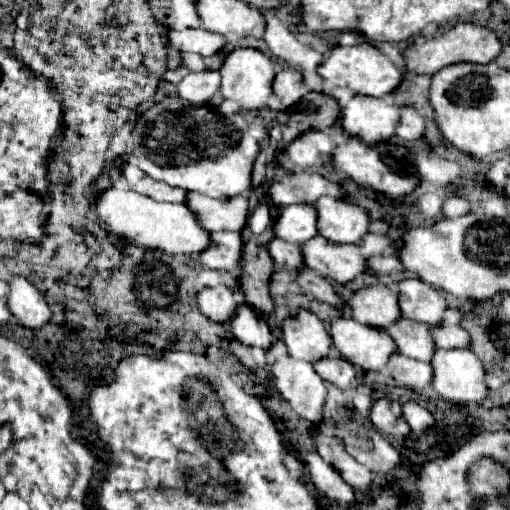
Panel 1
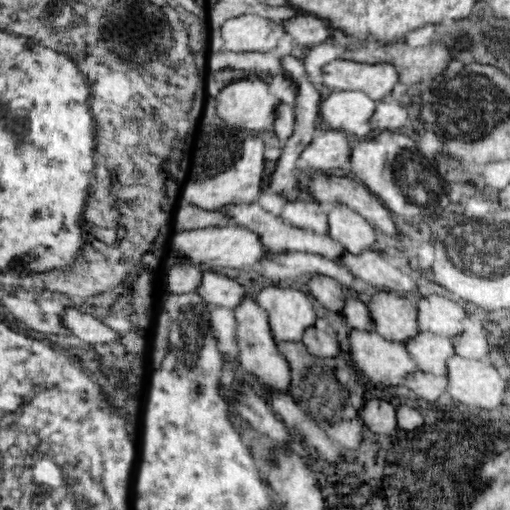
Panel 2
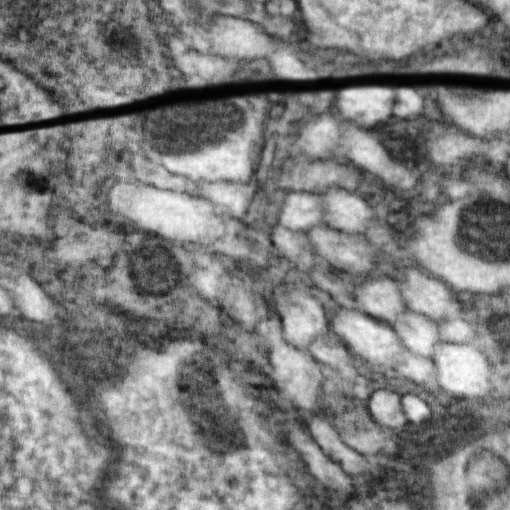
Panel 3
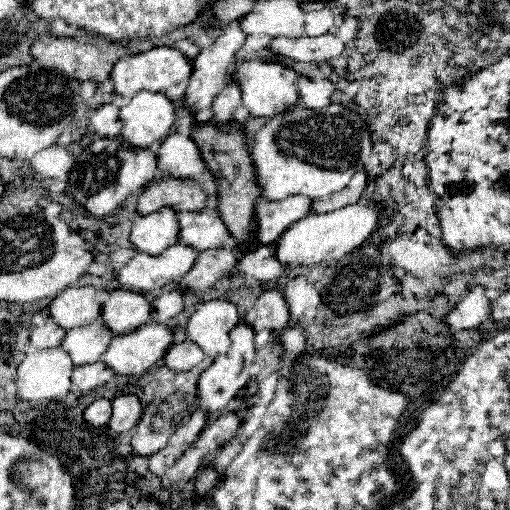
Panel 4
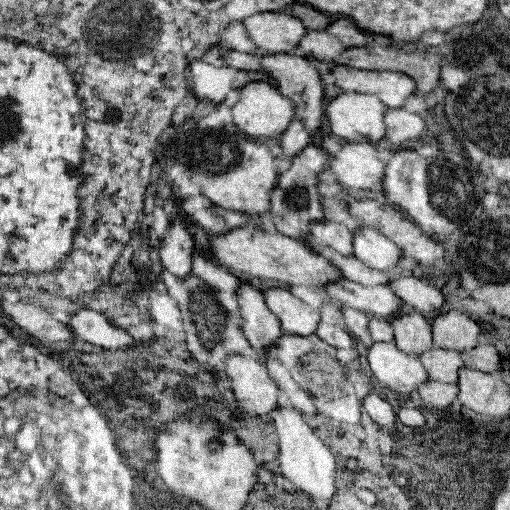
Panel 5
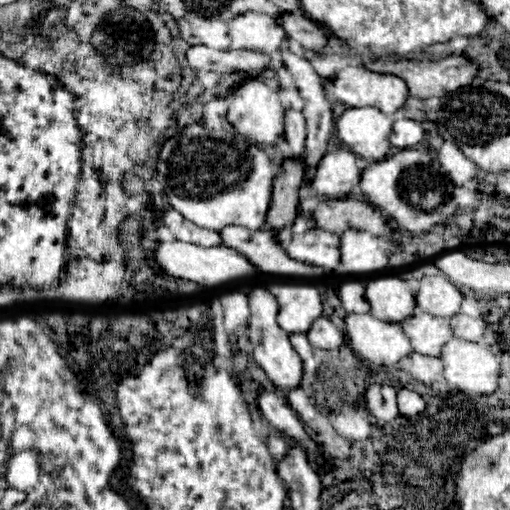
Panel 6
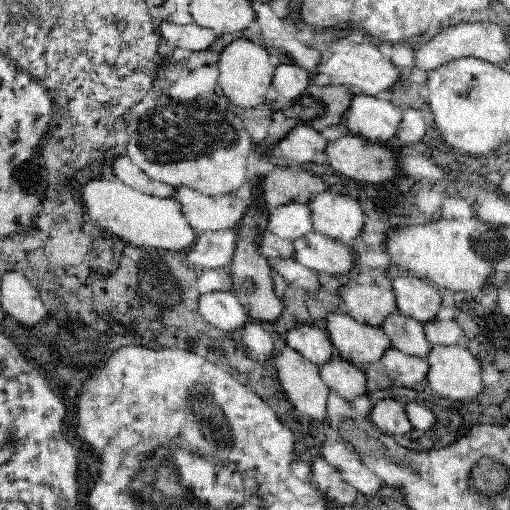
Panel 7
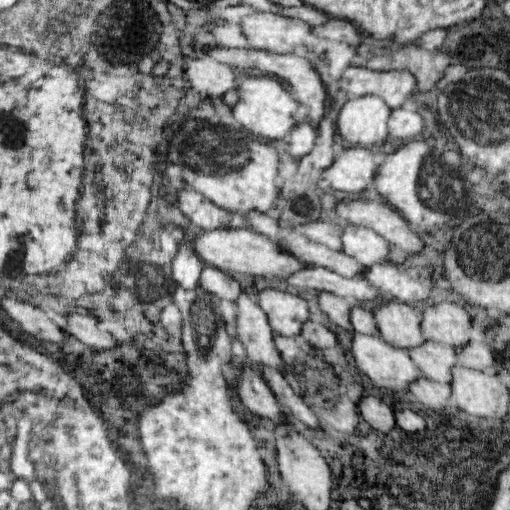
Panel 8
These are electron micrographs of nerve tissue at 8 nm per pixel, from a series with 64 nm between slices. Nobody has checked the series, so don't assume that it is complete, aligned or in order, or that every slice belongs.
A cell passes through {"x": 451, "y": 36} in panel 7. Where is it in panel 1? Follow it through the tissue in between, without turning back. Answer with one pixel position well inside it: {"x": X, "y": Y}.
{"x": 465, "y": 42}

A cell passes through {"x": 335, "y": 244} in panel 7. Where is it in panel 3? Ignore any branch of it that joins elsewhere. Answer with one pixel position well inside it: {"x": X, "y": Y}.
{"x": 345, "y": 253}

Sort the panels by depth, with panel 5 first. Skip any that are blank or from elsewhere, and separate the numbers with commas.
5, 8, 2, 6, 4, 3, 1, 7

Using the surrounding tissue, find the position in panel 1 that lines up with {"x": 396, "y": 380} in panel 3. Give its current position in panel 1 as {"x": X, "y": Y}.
{"x": 397, "y": 389}

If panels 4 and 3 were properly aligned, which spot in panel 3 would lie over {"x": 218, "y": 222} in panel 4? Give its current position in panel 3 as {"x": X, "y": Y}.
{"x": 291, "y": 205}

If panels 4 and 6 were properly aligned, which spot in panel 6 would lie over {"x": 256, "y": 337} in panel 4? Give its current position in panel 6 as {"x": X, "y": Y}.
{"x": 249, "y": 312}

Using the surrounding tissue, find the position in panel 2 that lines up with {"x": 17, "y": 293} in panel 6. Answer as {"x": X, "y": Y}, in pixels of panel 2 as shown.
{"x": 24, "y": 271}

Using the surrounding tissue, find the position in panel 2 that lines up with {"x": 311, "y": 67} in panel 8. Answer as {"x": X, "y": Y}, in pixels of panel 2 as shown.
{"x": 293, "y": 66}

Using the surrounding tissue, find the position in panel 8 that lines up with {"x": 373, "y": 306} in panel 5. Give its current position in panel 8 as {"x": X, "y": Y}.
{"x": 361, "y": 300}

